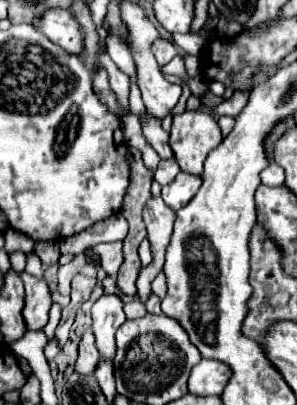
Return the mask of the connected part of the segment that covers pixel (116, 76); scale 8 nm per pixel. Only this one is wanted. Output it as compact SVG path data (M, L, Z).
M103 60L101 66L103 66L103 68L107 70L107 74L109 74L109 84L111 84L113 92L117 94L119 106L121 106L125 112L129 112L129 104L127 104L127 98L129 98L129 76L127 76L125 72L121 72L121 70L113 64L113 60Z

